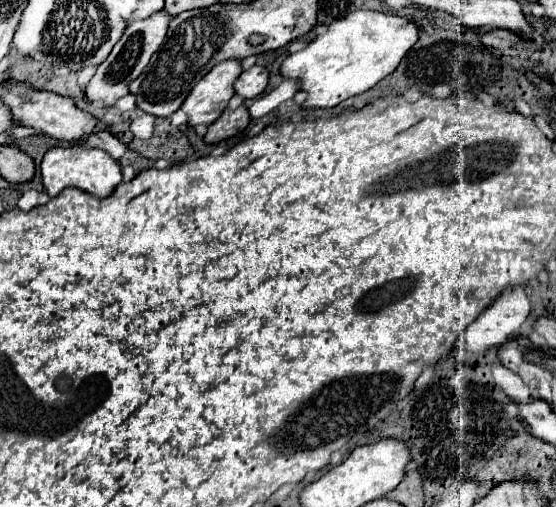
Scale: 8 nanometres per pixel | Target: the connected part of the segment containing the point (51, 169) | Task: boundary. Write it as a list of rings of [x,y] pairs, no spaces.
[[[81,144],[69,146],[69,148],[55,146],[55,148],[49,148],[43,156],[41,176],[43,176],[43,186],[49,194],[49,198],[55,198],[63,188],[69,188],[69,186],[75,186],[75,188],[91,192],[99,198],[105,198],[121,182],[121,166],[117,160],[113,160],[101,148],[85,148]]]

